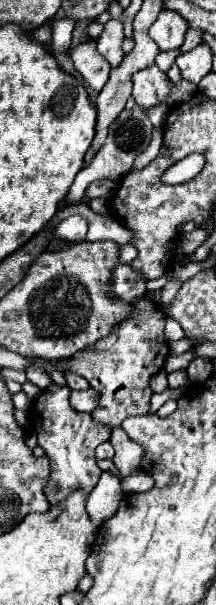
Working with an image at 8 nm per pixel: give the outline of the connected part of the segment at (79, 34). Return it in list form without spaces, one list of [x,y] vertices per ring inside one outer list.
[[[96,20],[76,22],[76,26],[74,26],[74,32],[72,32],[72,46],[78,46],[78,44],[82,44],[82,42],[88,42],[88,40],[92,40],[92,38],[86,34],[86,28],[88,28],[92,22],[96,22]]]

